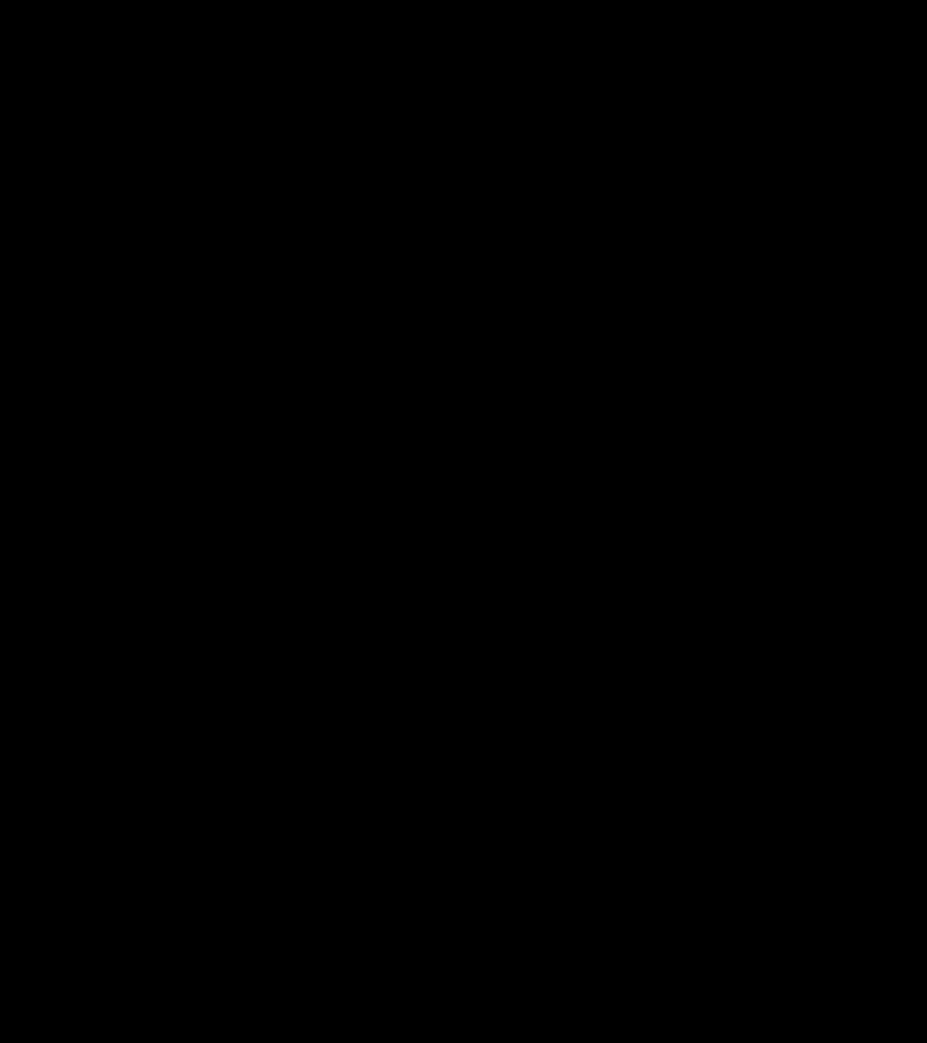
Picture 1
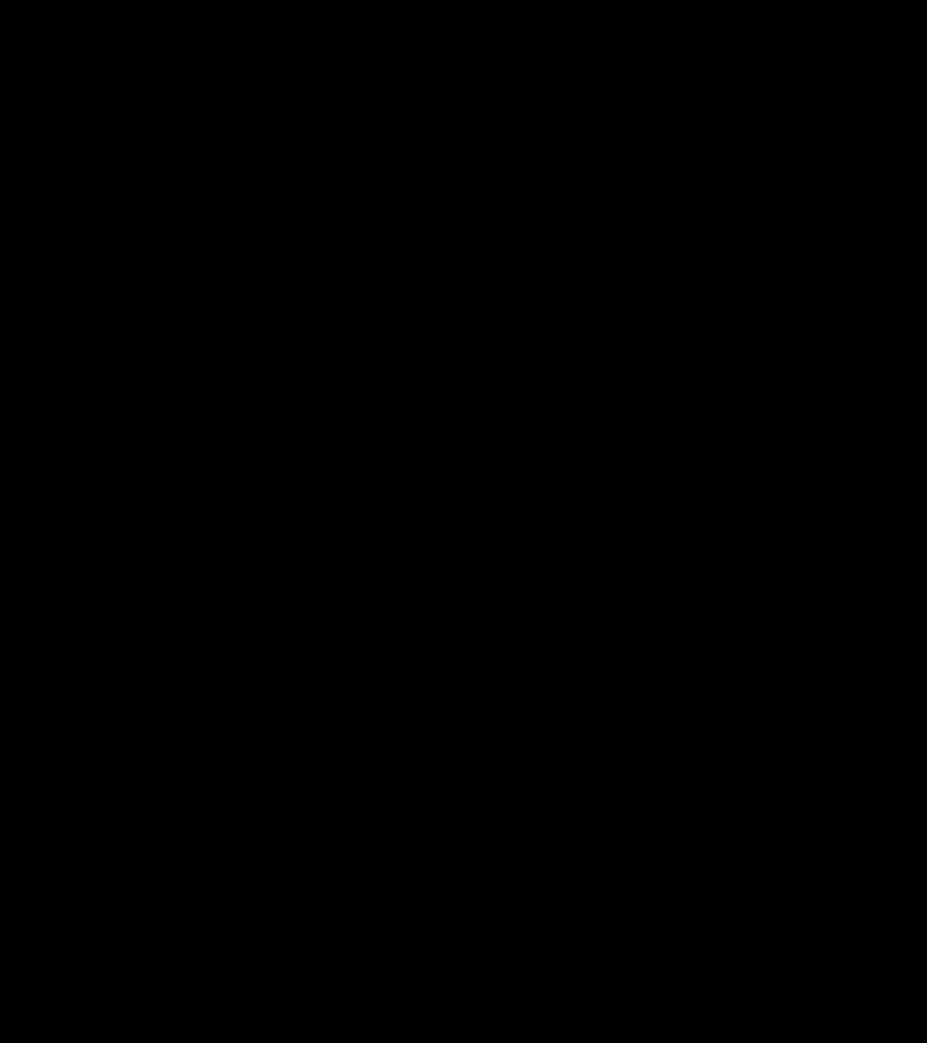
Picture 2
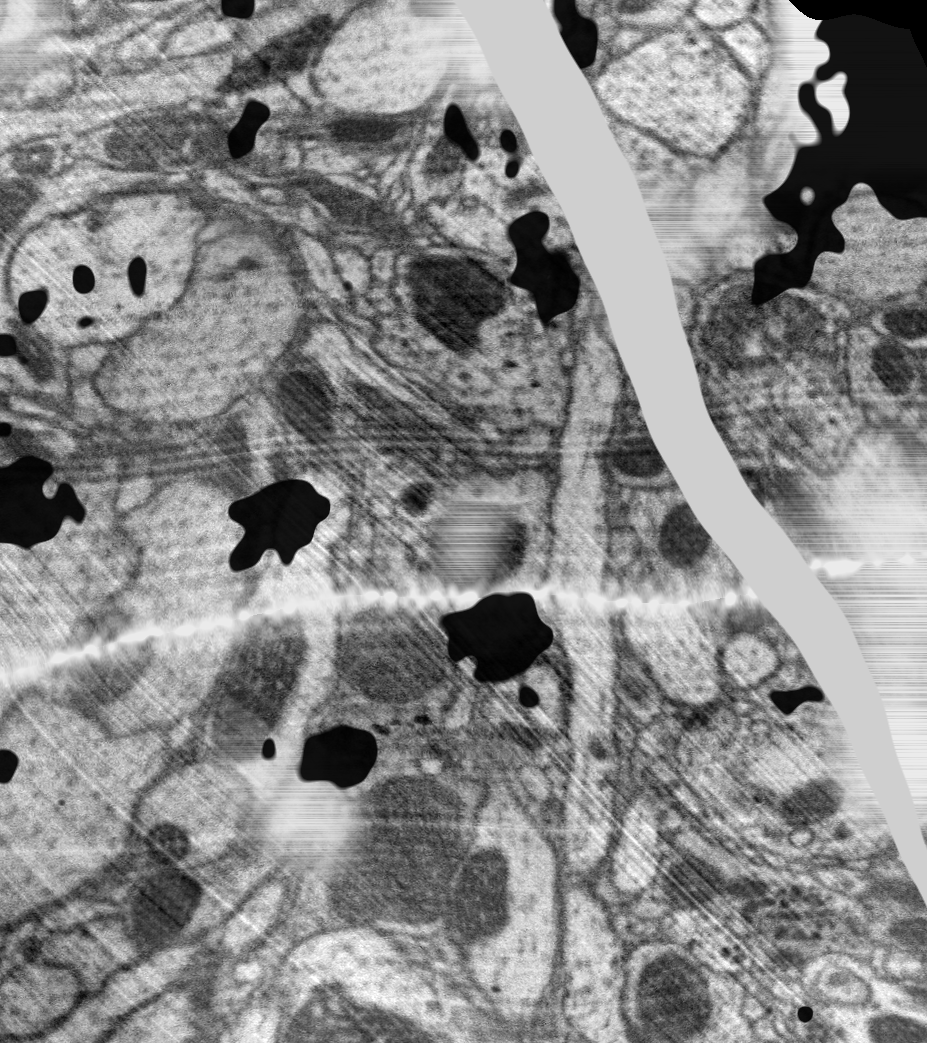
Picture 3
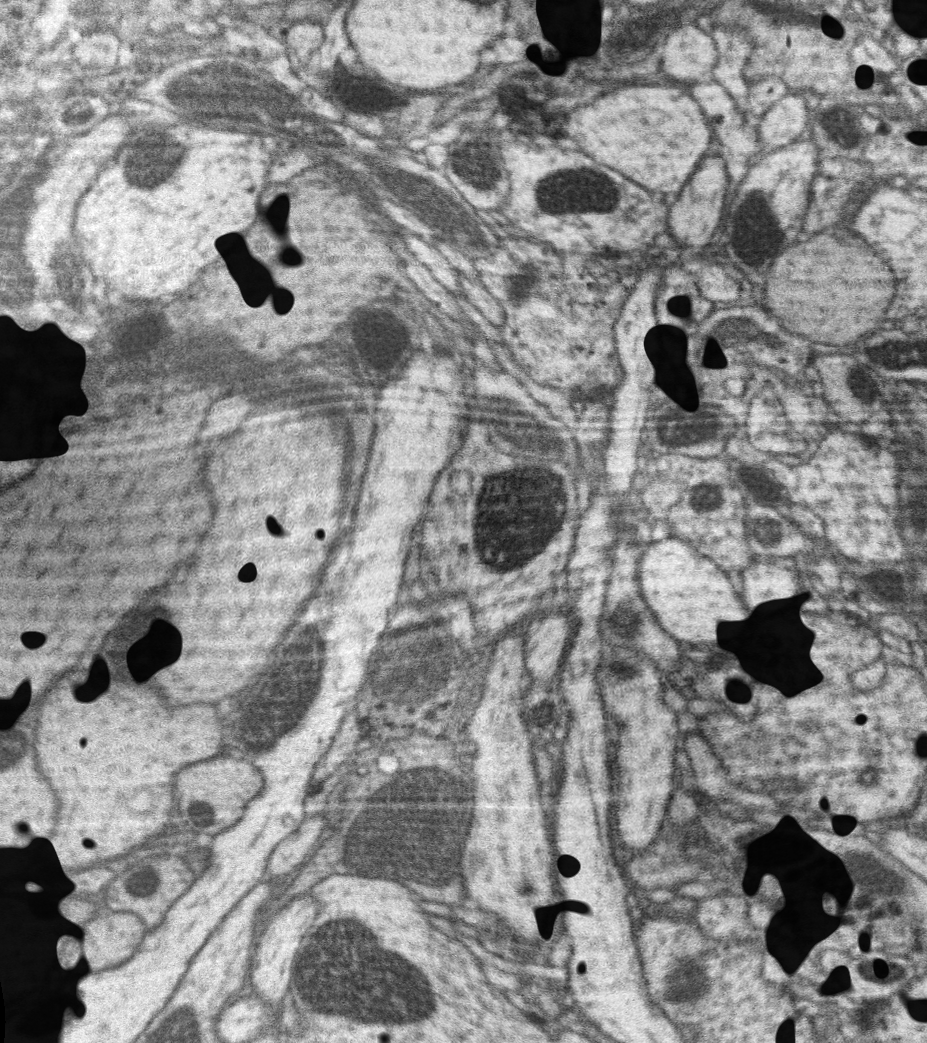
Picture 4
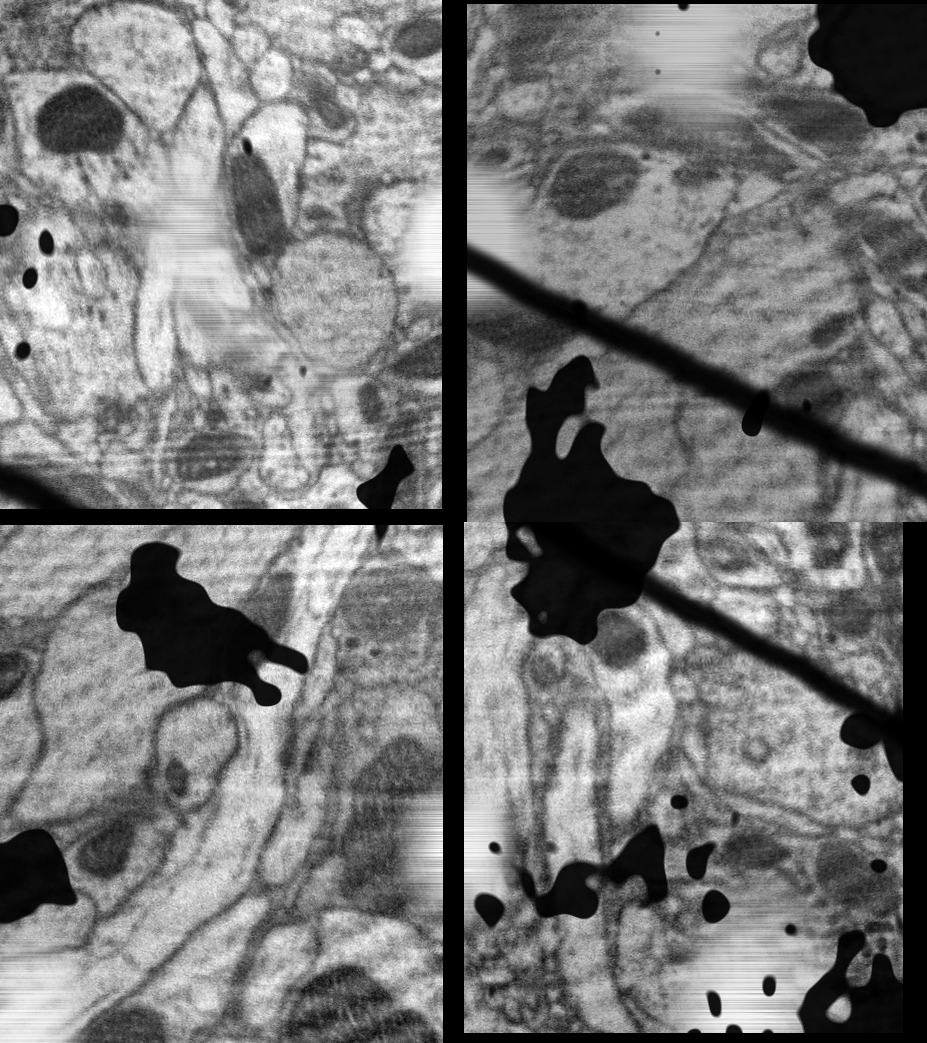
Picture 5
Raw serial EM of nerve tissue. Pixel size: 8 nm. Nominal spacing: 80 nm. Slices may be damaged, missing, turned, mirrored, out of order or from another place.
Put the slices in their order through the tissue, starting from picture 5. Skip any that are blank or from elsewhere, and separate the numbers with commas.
5, 4, 3

